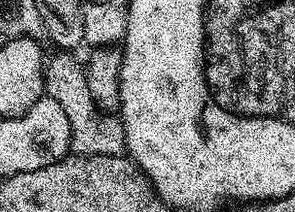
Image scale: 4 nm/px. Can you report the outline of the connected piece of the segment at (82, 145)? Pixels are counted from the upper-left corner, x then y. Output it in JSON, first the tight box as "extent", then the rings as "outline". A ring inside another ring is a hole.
{"extent":[45,51,126,157],"outline":[[[70,51],[55,52],[55,57],[45,62],[46,88],[45,96],[56,99],[60,103],[64,115],[68,115],[70,128],[70,148],[75,154],[91,157],[92,155],[122,155],[126,153],[126,136],[121,116],[106,113],[92,99],[92,91],[88,91],[86,70],[81,60],[74,58]]]}

